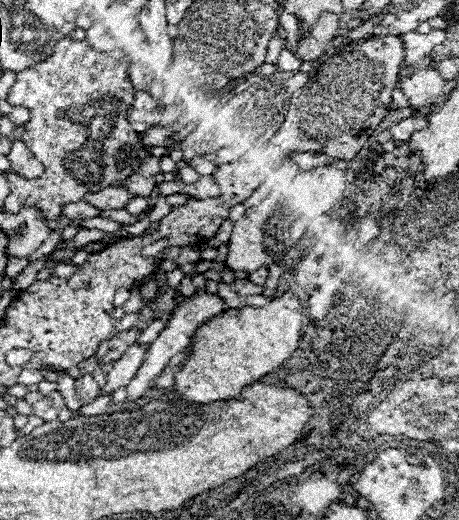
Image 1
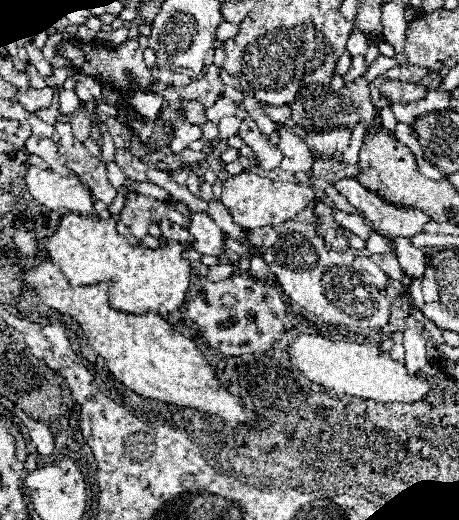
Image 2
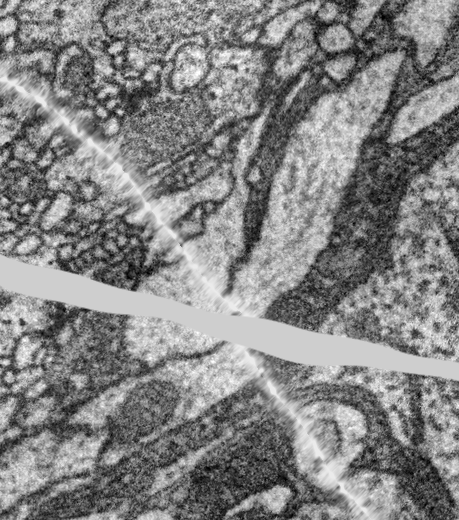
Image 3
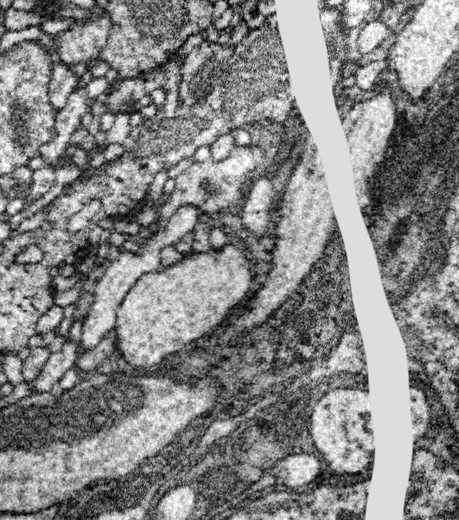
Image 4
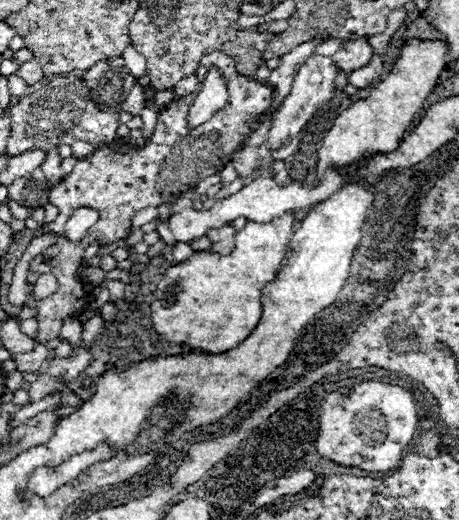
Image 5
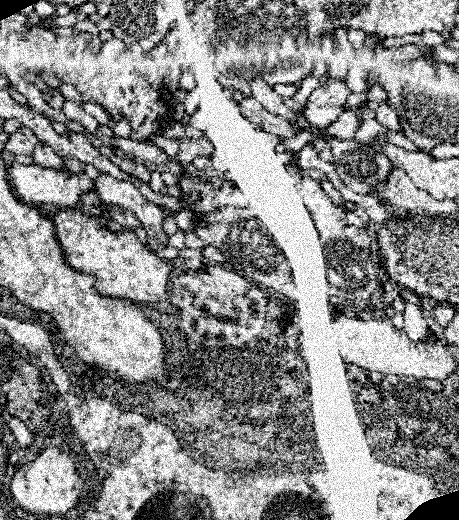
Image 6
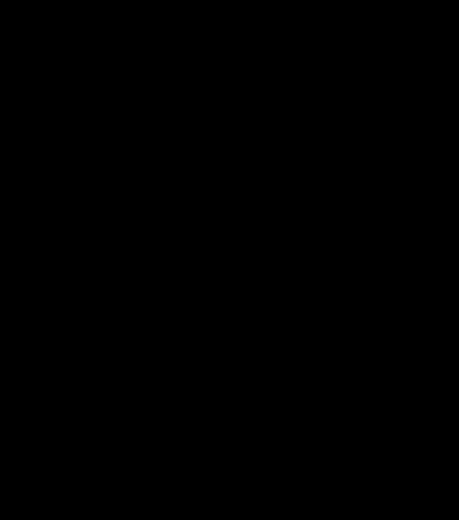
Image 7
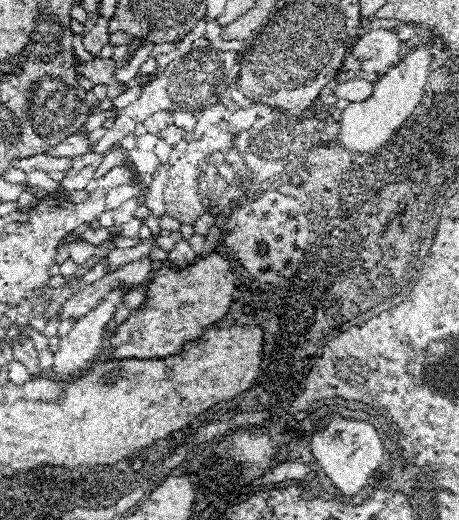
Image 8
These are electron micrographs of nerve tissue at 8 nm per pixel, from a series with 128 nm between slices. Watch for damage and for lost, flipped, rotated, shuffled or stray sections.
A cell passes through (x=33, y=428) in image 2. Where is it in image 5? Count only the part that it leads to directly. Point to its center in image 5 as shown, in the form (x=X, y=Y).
(x=295, y=484)

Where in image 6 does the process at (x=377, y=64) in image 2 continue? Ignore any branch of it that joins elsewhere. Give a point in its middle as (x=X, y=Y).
(x=355, y=81)

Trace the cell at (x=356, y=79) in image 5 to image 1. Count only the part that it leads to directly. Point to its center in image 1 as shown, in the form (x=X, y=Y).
(x=402, y=132)

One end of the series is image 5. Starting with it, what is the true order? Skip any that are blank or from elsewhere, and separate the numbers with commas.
5, 3, 4, 1, 8, 6, 2

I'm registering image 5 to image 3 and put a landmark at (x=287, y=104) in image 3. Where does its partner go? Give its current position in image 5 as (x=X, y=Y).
(x=316, y=122)

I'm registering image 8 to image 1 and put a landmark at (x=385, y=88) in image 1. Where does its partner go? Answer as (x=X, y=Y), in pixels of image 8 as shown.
(x=330, y=47)

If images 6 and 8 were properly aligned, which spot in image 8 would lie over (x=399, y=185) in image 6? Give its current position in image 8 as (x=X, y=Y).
(x=222, y=51)

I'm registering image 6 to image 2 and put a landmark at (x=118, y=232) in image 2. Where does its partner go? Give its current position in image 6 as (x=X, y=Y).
(x=91, y=226)

